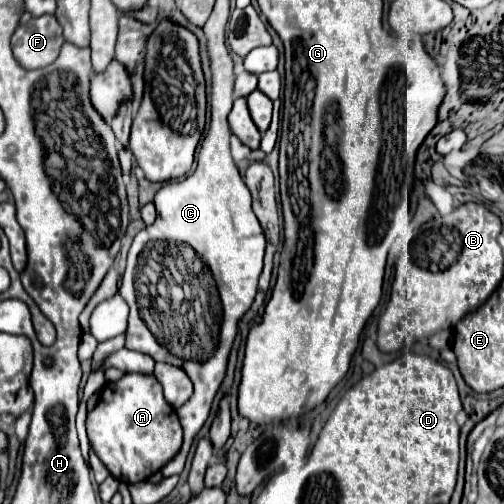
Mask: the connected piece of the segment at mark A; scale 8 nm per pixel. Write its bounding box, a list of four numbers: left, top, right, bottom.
[86,374,183,484]

